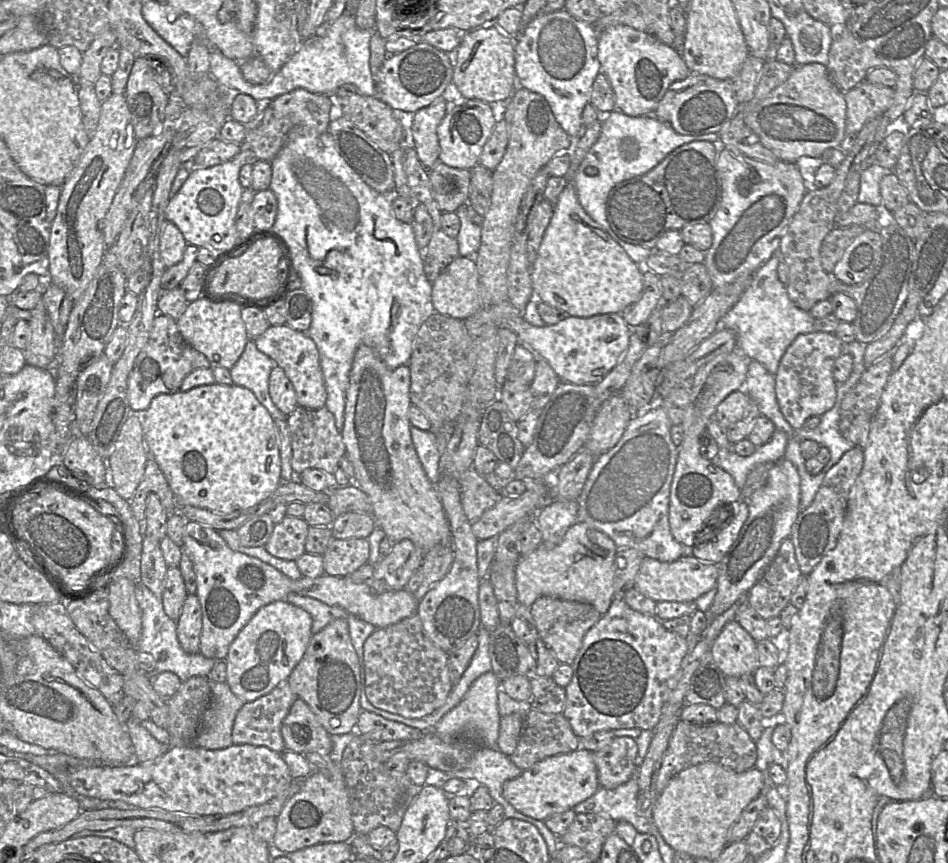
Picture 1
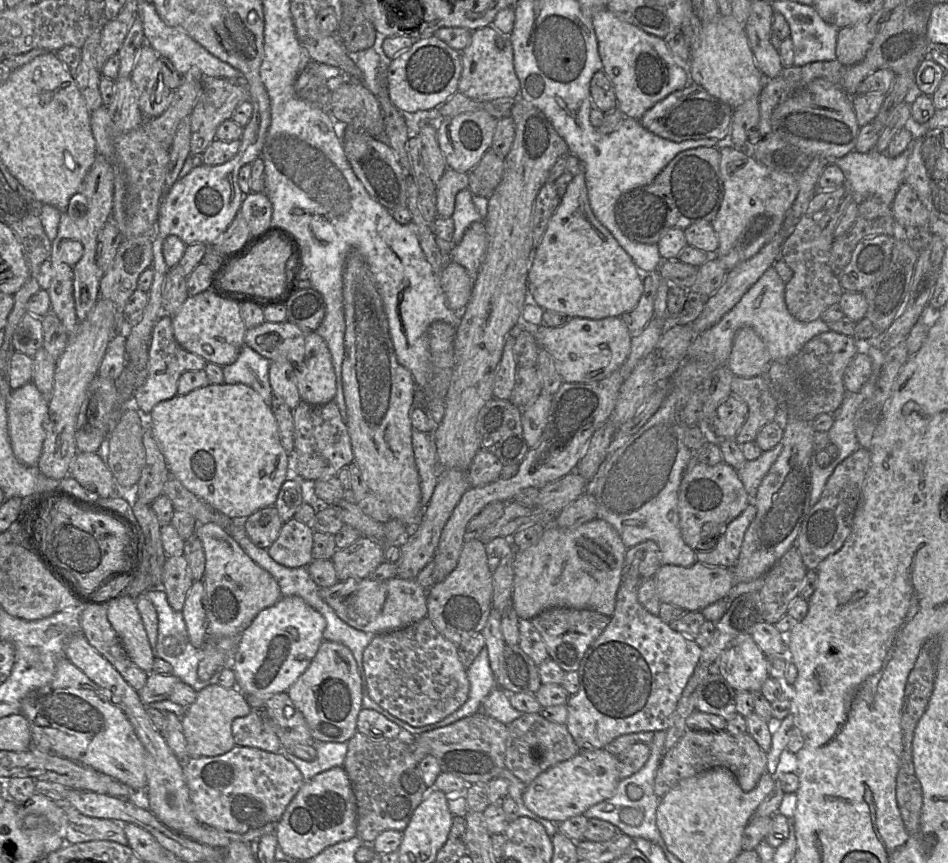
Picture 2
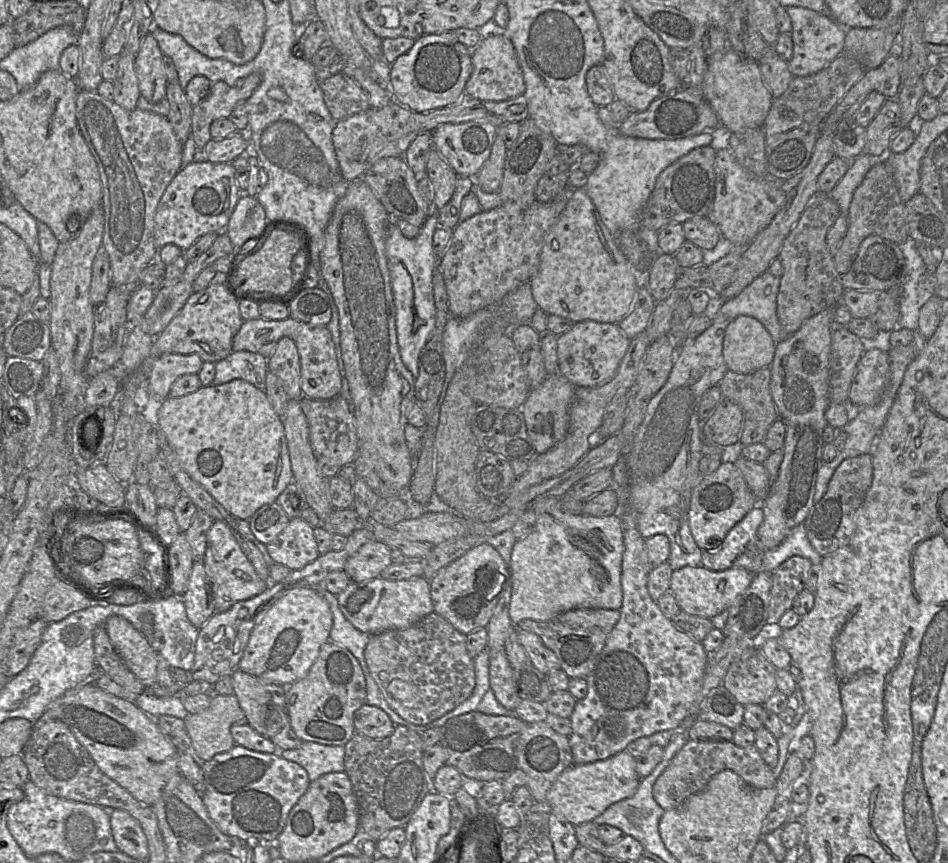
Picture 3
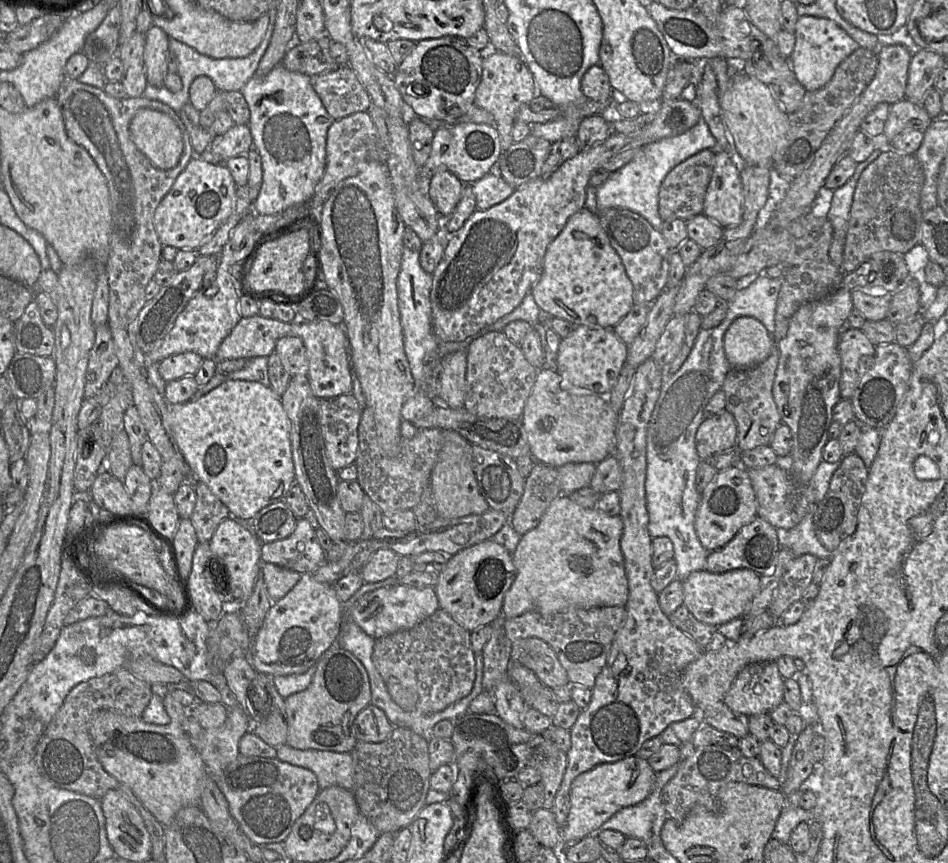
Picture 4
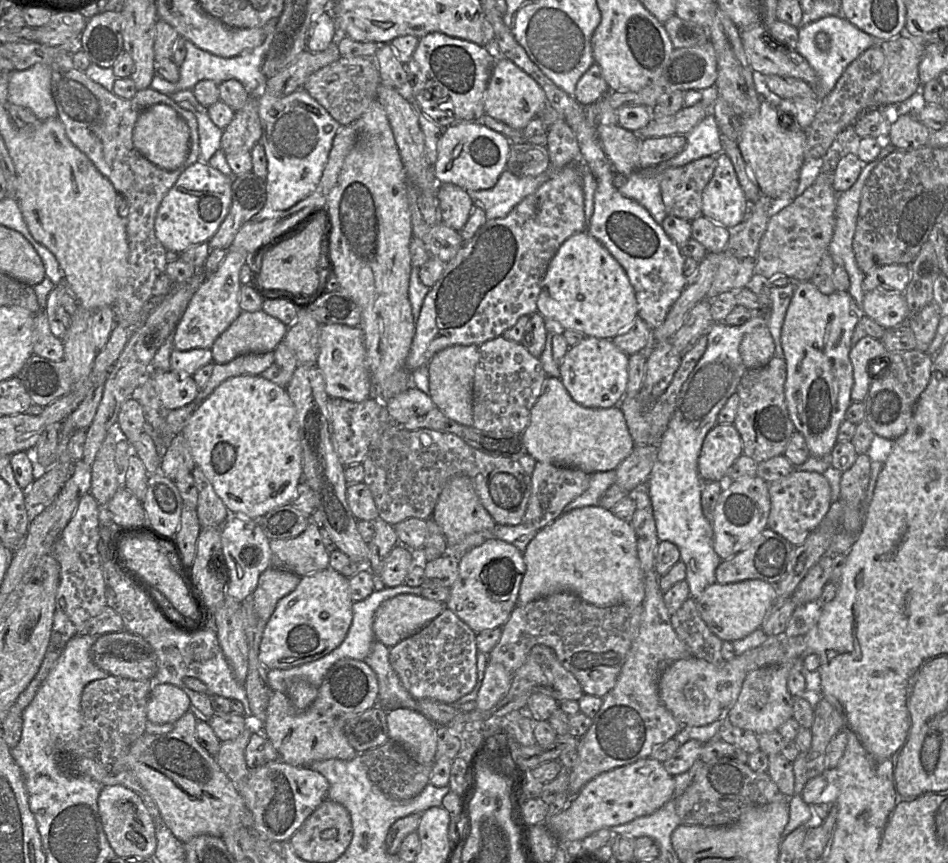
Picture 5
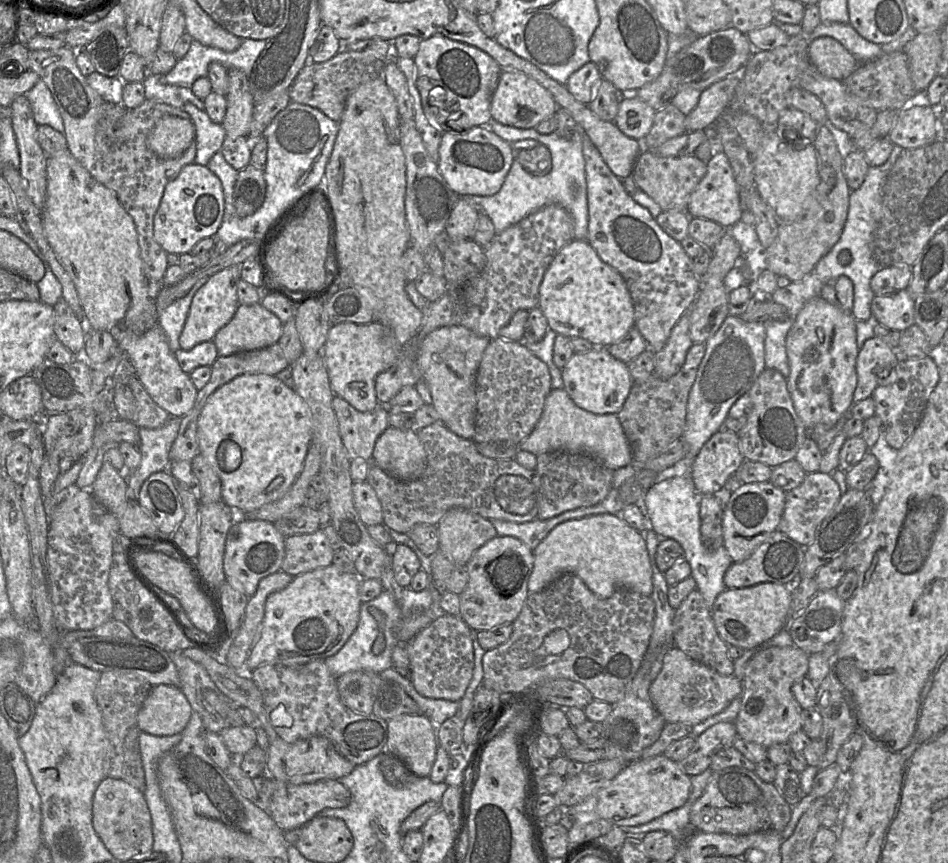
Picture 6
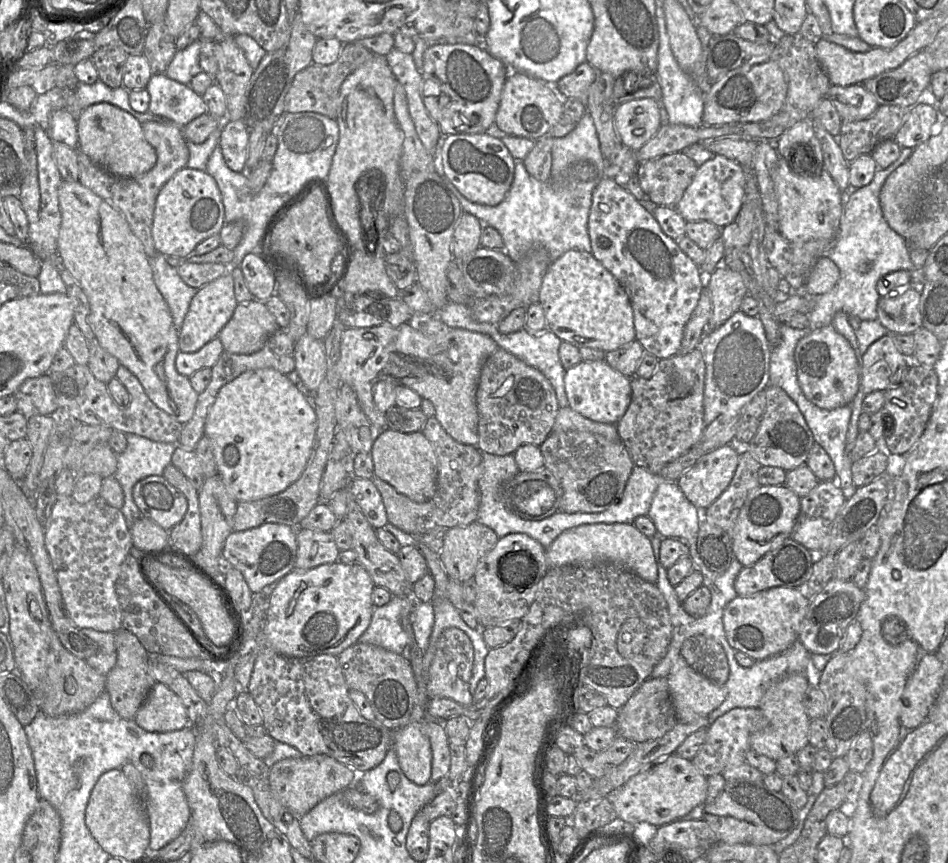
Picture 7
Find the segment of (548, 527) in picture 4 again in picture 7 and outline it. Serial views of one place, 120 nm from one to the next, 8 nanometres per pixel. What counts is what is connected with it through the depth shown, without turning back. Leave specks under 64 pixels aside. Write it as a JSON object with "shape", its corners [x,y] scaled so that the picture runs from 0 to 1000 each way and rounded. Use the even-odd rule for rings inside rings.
{"shape":[[[666,606],[614,607],[598,613],[576,635],[575,643],[578,659],[594,655],[627,656],[647,652],[661,658],[685,676],[692,677],[694,671],[686,623]]]}

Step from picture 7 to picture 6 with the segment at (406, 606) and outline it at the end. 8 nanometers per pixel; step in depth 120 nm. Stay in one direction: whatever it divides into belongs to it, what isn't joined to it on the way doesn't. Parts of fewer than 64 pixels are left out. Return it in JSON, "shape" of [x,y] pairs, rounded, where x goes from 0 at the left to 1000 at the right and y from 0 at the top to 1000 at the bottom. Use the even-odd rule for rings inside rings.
{"shape":[[[405,683],[397,693],[381,700],[379,720],[374,731],[355,757],[342,764],[347,779],[353,786],[369,778],[400,781],[415,773],[414,754],[422,744],[418,738],[418,725],[423,717],[421,696],[418,696],[417,692]],[[400,737],[405,738],[406,749],[402,757],[395,758],[392,750]]]}

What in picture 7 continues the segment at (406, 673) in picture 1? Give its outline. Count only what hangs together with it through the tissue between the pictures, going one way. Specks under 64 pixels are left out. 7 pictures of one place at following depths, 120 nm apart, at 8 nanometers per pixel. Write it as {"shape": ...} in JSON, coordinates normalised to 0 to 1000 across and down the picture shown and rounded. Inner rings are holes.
{"shape":[[[470,728],[461,745],[460,756],[453,774],[453,786],[449,795],[451,812],[454,809],[475,809],[480,813],[494,818],[499,812],[495,801],[498,782],[500,752],[493,735],[484,728]]]}

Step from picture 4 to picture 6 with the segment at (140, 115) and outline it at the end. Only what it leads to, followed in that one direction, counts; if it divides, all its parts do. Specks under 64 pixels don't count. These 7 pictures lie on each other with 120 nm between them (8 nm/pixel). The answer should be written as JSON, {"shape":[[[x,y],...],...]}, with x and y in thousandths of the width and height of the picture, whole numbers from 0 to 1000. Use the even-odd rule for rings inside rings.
{"shape":[[[187,134],[170,136],[155,159],[156,171],[168,183],[189,183],[206,161],[200,138]]]}

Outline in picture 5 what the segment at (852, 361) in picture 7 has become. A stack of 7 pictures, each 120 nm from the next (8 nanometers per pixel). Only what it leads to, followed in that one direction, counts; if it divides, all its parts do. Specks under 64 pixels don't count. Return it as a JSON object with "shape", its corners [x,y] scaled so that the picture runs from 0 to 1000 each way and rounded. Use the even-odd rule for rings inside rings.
{"shape":[[[854,326],[840,328],[824,382],[829,421],[827,457],[832,482],[840,499],[847,504],[854,528],[874,527],[884,512],[885,494],[899,467],[898,392],[909,365],[895,337],[871,342]]]}

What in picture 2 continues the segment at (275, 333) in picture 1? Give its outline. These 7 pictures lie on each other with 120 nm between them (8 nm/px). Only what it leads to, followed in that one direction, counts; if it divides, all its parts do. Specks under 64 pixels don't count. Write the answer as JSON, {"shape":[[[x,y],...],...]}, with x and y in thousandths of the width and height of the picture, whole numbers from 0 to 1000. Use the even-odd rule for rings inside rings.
{"shape":[[[278,372],[270,379],[261,381],[257,396],[285,418],[305,417],[307,419],[319,465],[329,469],[342,469],[352,463],[355,453],[354,433],[349,409],[343,394],[333,384],[319,380],[306,372]]]}

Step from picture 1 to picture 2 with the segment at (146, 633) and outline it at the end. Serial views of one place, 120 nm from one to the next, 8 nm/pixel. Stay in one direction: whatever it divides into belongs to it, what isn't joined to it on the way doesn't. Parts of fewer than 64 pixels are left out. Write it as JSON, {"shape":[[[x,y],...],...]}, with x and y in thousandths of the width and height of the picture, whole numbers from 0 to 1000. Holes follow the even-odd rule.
{"shape":[[[166,680],[165,683],[156,683],[152,687],[153,693],[161,700],[167,715],[167,736],[162,762],[167,761],[179,768],[182,773],[181,782],[201,795],[208,802],[220,794],[230,793],[232,784],[232,778],[230,776],[218,789],[212,789],[209,786],[208,775],[211,752],[201,746],[193,711],[190,708],[185,708],[178,701],[174,685],[170,680]]]}

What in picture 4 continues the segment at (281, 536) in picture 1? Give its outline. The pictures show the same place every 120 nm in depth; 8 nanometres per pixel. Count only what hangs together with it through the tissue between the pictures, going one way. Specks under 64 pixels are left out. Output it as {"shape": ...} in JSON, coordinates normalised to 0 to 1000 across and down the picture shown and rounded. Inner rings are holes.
{"shape":[[[318,600],[303,623],[276,629],[276,652],[288,652],[316,665],[329,664],[344,650],[344,640],[336,630],[333,614]]]}

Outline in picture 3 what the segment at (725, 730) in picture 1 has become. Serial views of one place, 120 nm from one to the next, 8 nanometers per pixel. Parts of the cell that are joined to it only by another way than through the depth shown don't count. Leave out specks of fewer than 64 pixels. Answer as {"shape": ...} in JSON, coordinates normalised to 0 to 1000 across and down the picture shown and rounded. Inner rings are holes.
{"shape":[[[726,856],[691,905],[690,926],[701,940],[713,936],[727,922],[741,917],[753,898],[764,892],[771,892],[795,913],[818,912],[815,893],[795,862],[784,867],[776,864],[772,859]]]}

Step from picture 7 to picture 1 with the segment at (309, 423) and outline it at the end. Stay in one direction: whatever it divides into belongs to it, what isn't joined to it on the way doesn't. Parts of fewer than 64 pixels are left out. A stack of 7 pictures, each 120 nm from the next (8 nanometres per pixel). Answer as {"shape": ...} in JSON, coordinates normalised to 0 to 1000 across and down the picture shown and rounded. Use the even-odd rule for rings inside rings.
{"shape":[[[226,444],[208,447],[198,453],[167,457],[160,462],[157,472],[153,475],[153,486],[150,495],[158,526],[173,548],[189,586],[201,585],[225,593],[244,594],[248,591],[261,590],[273,584],[285,575],[297,557],[295,508],[289,486],[282,473],[274,467],[269,457],[257,447]]]}

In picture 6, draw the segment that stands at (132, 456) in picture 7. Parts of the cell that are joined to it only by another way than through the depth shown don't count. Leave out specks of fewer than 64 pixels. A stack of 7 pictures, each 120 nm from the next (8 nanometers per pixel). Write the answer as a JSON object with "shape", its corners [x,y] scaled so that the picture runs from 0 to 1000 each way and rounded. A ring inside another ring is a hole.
{"shape":[[[180,482],[168,496],[147,496],[148,510],[145,519],[148,523],[149,534],[146,542],[133,553],[136,579],[146,581],[149,562],[158,550],[177,545],[180,537],[178,524],[187,506],[191,486],[192,483]]]}

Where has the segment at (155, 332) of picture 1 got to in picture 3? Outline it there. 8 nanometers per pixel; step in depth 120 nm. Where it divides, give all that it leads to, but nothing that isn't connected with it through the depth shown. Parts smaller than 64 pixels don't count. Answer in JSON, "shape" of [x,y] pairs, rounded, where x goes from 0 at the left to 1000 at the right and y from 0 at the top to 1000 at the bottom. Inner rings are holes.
{"shape":[[[175,409],[162,419],[155,451],[162,461],[178,460],[182,444],[192,435],[207,433],[215,418],[207,410]]]}

